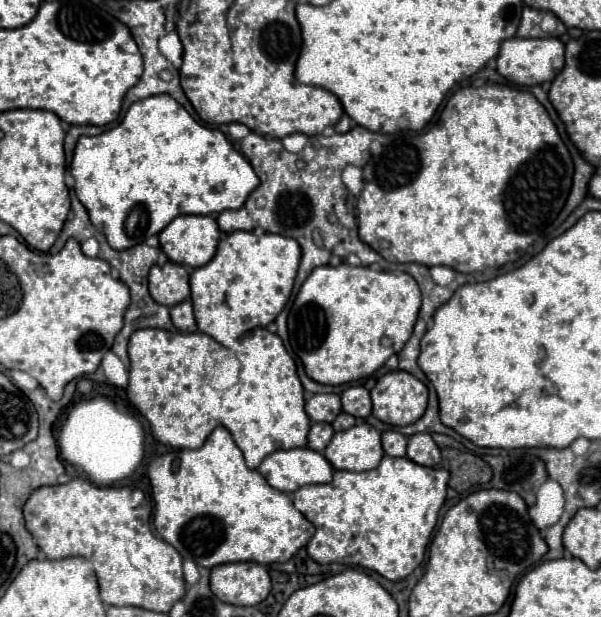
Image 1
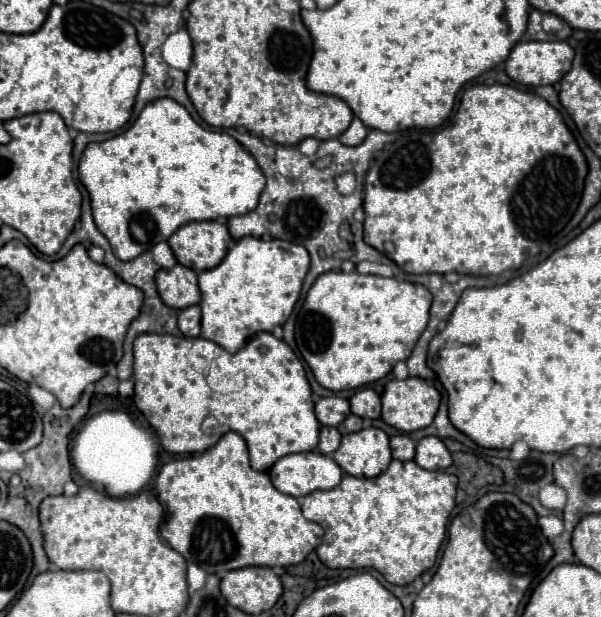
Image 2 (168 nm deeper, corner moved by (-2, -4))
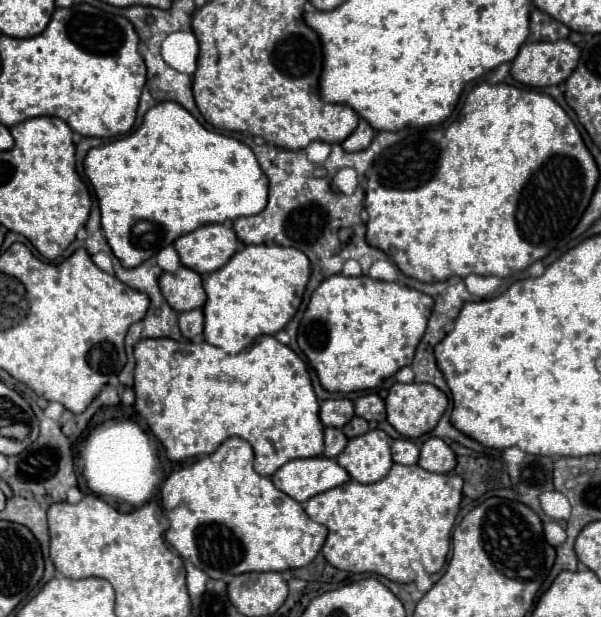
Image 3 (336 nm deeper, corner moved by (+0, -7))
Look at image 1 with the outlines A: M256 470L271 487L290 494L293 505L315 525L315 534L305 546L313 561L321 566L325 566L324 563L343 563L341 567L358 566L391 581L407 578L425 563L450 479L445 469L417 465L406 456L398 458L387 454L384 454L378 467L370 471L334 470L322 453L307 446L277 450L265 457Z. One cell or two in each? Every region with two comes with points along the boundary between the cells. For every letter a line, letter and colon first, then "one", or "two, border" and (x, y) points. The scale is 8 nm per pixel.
A: two, border (334, 470), (328, 482), (304, 484), (290, 494)

